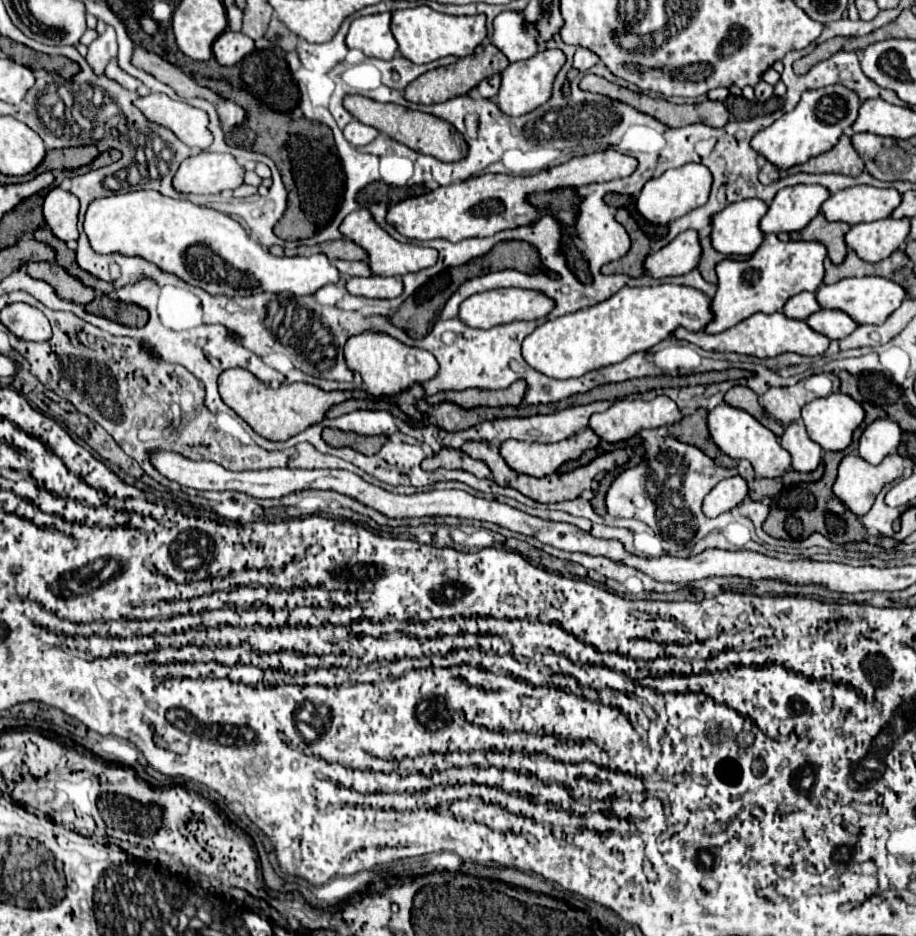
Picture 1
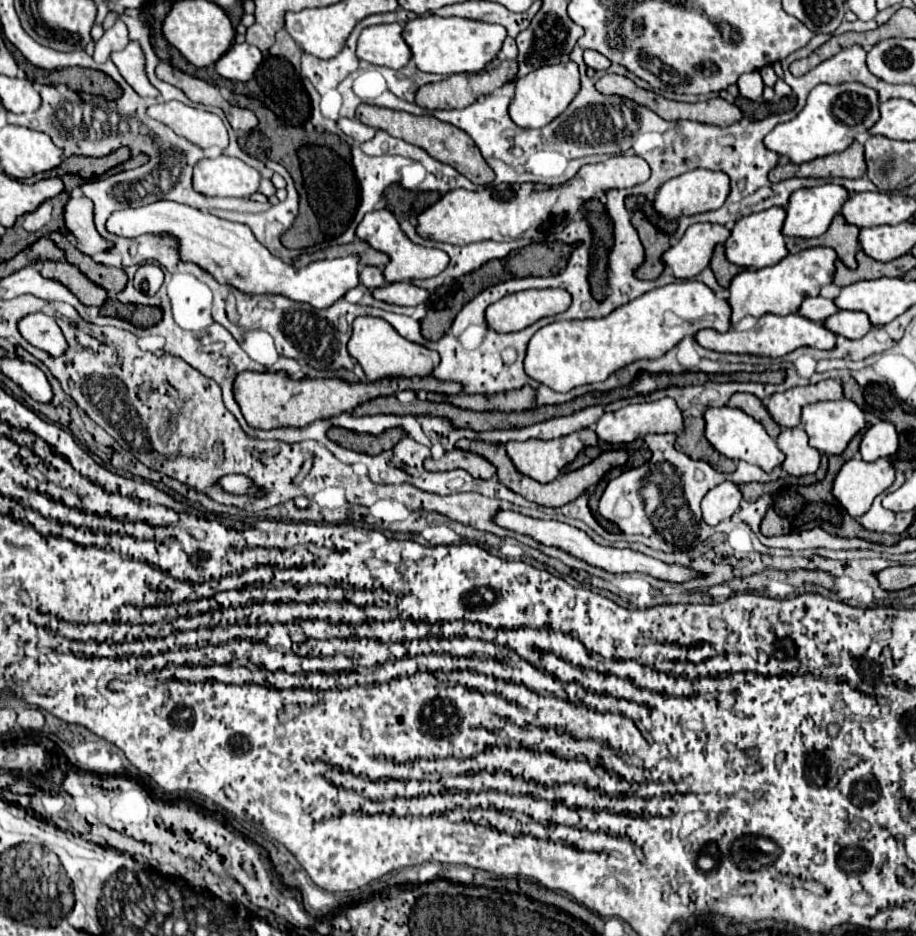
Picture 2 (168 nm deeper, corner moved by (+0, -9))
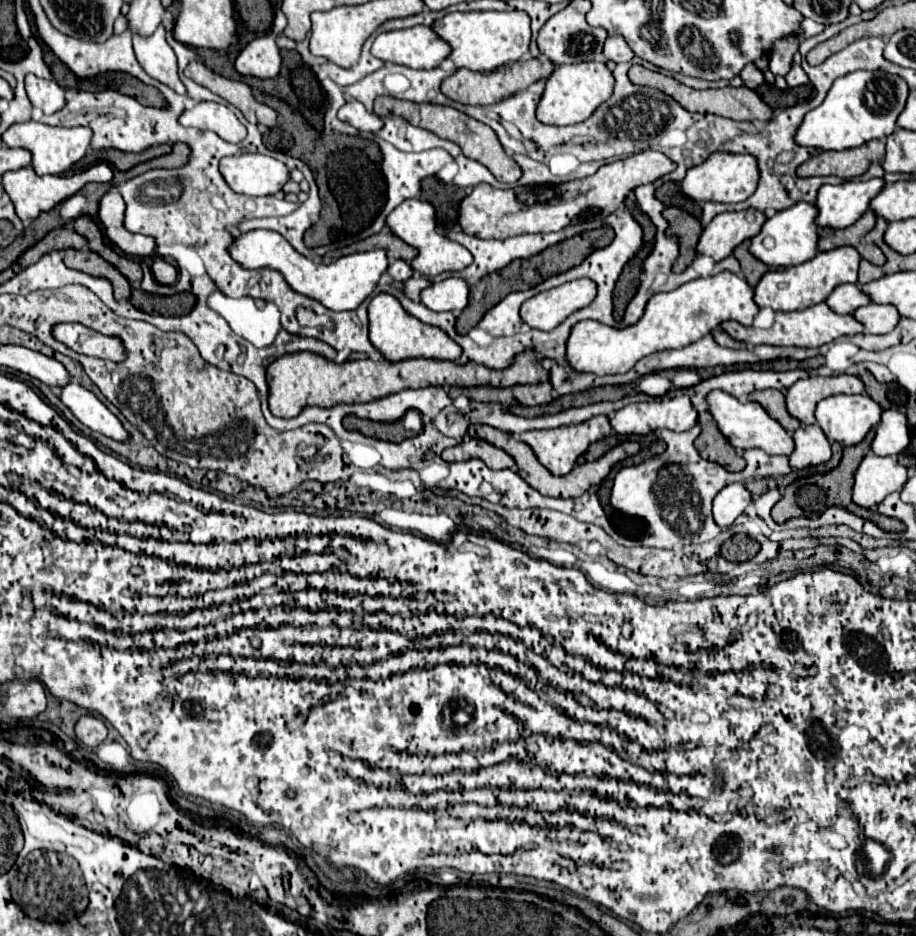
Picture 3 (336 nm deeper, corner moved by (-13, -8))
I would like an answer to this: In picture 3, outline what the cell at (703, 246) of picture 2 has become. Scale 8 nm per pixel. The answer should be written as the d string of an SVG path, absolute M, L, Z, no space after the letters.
M741 210L741 212L723 212L717 214L701 232L695 252L699 256L711 256L713 260L723 260L739 246L743 240L759 234L765 216L759 210Z

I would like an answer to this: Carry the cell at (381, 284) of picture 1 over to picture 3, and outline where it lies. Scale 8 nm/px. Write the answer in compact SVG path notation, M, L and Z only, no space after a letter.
M447 278L421 290L421 302L437 312L461 312L467 306L469 286L461 278Z

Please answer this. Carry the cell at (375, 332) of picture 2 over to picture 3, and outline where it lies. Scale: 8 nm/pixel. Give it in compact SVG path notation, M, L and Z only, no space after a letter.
M377 294L367 308L367 316L369 340L389 362L401 362L403 358L443 358L449 362L457 362L461 356L461 348L443 330L427 326L409 316L391 294Z

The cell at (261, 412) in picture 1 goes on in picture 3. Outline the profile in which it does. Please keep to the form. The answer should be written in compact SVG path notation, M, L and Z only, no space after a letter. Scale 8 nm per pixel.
M295 352L285 354L277 358L267 368L267 386L269 386L269 410L273 416L281 418L295 418L301 414L307 406L323 406L331 408L337 404L355 404L355 402L373 402L379 398L385 398L387 394L395 394L407 388L423 388L423 386L491 386L491 388L503 388L503 386L515 386L515 384L537 384L549 380L549 372L543 370L541 362L531 354L525 352L517 358L513 366L507 370L489 370L479 364L467 364L459 366L455 362L447 360L401 360L401 362L373 362L373 360L355 360L355 362L343 362L333 364L317 354L311 352Z

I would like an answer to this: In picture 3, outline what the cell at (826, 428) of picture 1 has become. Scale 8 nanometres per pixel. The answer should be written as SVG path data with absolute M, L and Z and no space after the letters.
M837 394L817 404L815 416L827 440L839 442L843 446L855 446L873 426L879 424L881 406L867 394Z

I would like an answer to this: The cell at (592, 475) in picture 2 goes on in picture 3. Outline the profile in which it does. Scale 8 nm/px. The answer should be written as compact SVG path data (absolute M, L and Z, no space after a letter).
M473 424L473 426L469 428L469 434L471 434L471 438L485 440L485 442L489 442L489 444L493 444L493 446L505 450L509 456L513 456L513 460L517 462L517 468L519 468L519 476L521 476L531 488L535 488L537 492L541 492L543 496L553 496L553 498L577 498L577 496L585 494L591 486L601 484L603 478L611 472L611 468L613 468L615 464L619 464L619 462L623 462L625 458L629 458L629 456L633 456L633 454L639 452L639 444L637 444L637 442L621 442L619 446L611 448L611 450L609 450L605 456L601 456L599 460L585 462L585 464L581 464L581 466L575 466L575 468L573 468L569 474L565 474L565 476L553 476L553 474L537 460L537 456L533 454L533 450L531 450L525 442L517 442L517 440L513 440L509 434L505 434L505 432L497 430L497 428L491 428L491 426L483 426L483 424Z

